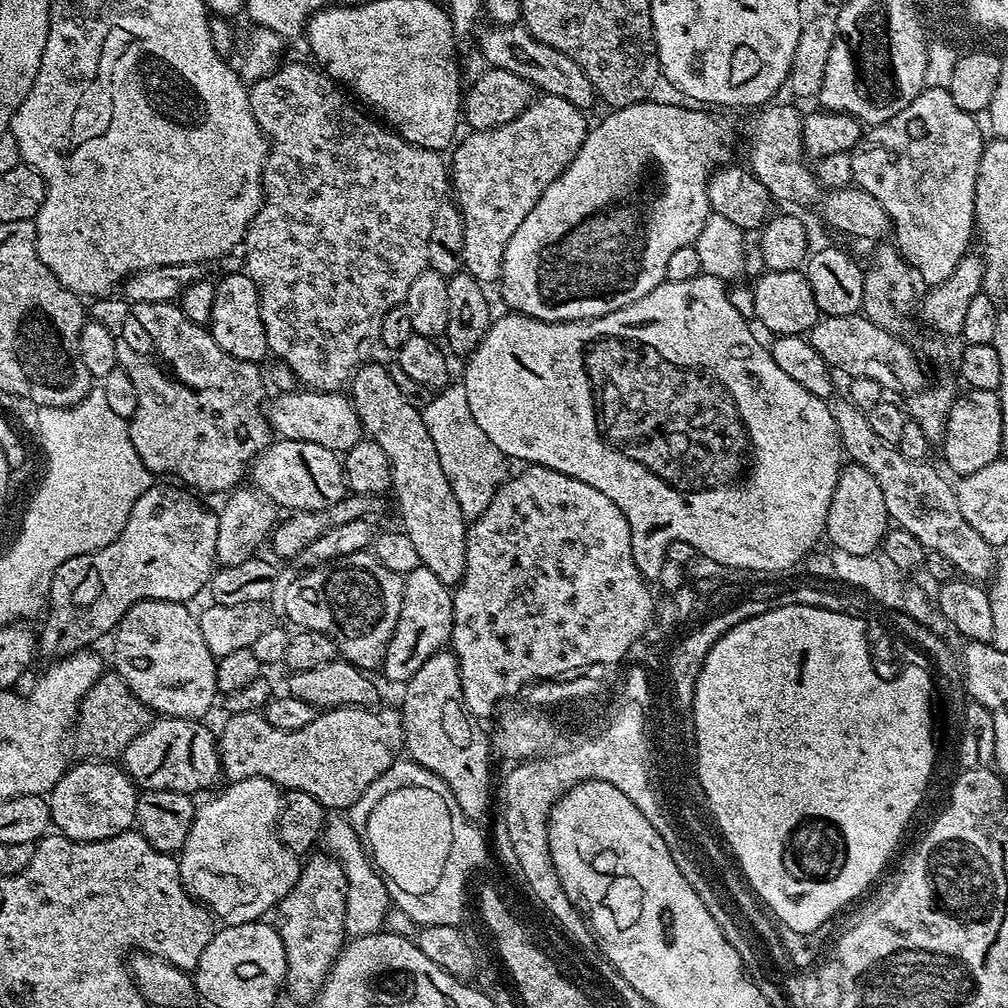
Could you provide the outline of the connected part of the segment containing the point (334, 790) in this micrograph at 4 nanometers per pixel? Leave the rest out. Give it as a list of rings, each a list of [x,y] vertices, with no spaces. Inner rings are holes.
[[[368,706],[324,710],[310,722],[310,726],[293,732],[270,726],[270,722],[266,722],[266,718],[260,712],[229,715],[225,719],[220,736],[218,732],[218,751],[223,775],[228,775],[227,779],[232,782],[261,776],[263,780],[269,780],[281,789],[297,788],[310,794],[325,810],[344,810],[340,808],[348,808],[351,804],[359,805],[367,787],[391,767],[393,761],[401,755],[399,752],[405,747],[401,713],[391,712],[388,708],[382,709],[381,712],[372,711],[376,710]]]

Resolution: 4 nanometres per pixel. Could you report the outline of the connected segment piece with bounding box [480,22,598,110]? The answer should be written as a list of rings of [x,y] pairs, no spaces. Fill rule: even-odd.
[[[523,23],[496,26],[492,29],[494,29],[493,32],[480,44],[485,58],[488,59],[487,63],[491,67],[516,71],[520,76],[526,77],[543,95],[562,98],[575,108],[588,110],[592,103],[597,103],[596,89],[592,87],[590,78],[586,78],[583,70],[566,54],[545,44],[539,44],[528,33],[528,29],[524,27]]]

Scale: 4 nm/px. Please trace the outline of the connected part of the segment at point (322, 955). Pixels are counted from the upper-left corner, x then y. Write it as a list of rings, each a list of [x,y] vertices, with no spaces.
[[[309,855],[303,861],[298,882],[286,894],[286,898],[280,901],[278,913],[280,921],[275,921],[274,927],[282,938],[282,946],[286,950],[286,992],[289,992],[296,1000],[315,1001],[321,995],[322,989],[327,985],[332,968],[336,965],[336,959],[346,947],[346,925],[348,922],[348,876],[344,872],[344,865],[336,859],[335,855],[312,856]]]

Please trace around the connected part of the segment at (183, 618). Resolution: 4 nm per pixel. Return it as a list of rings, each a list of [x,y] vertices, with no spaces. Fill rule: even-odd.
[[[143,599],[132,604],[127,611],[120,617],[120,623],[115,629],[114,636],[116,636],[116,649],[112,652],[112,660],[114,663],[114,670],[126,682],[126,686],[136,699],[140,701],[143,707],[151,710],[153,713],[159,714],[164,718],[175,718],[177,720],[190,720],[193,722],[200,722],[199,720],[207,714],[212,708],[212,703],[217,703],[218,693],[216,690],[216,662],[217,657],[213,656],[210,646],[206,642],[206,638],[202,636],[199,619],[190,610],[191,607],[187,603],[174,603],[168,601],[158,601],[153,599]]]

